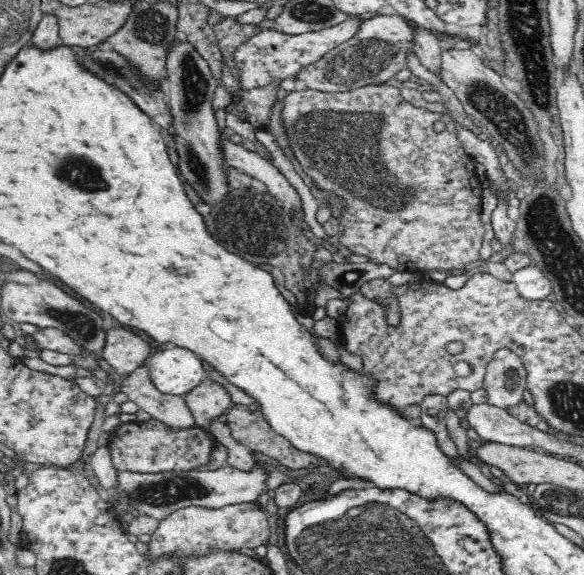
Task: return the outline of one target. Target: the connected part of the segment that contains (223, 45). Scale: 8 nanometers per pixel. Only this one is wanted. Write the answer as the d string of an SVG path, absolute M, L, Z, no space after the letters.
M221 17L213 22L213 28L219 45L217 52L223 55L231 71L233 71L232 53L240 43L254 37L260 29L256 28L255 25L240 25L230 18Z

